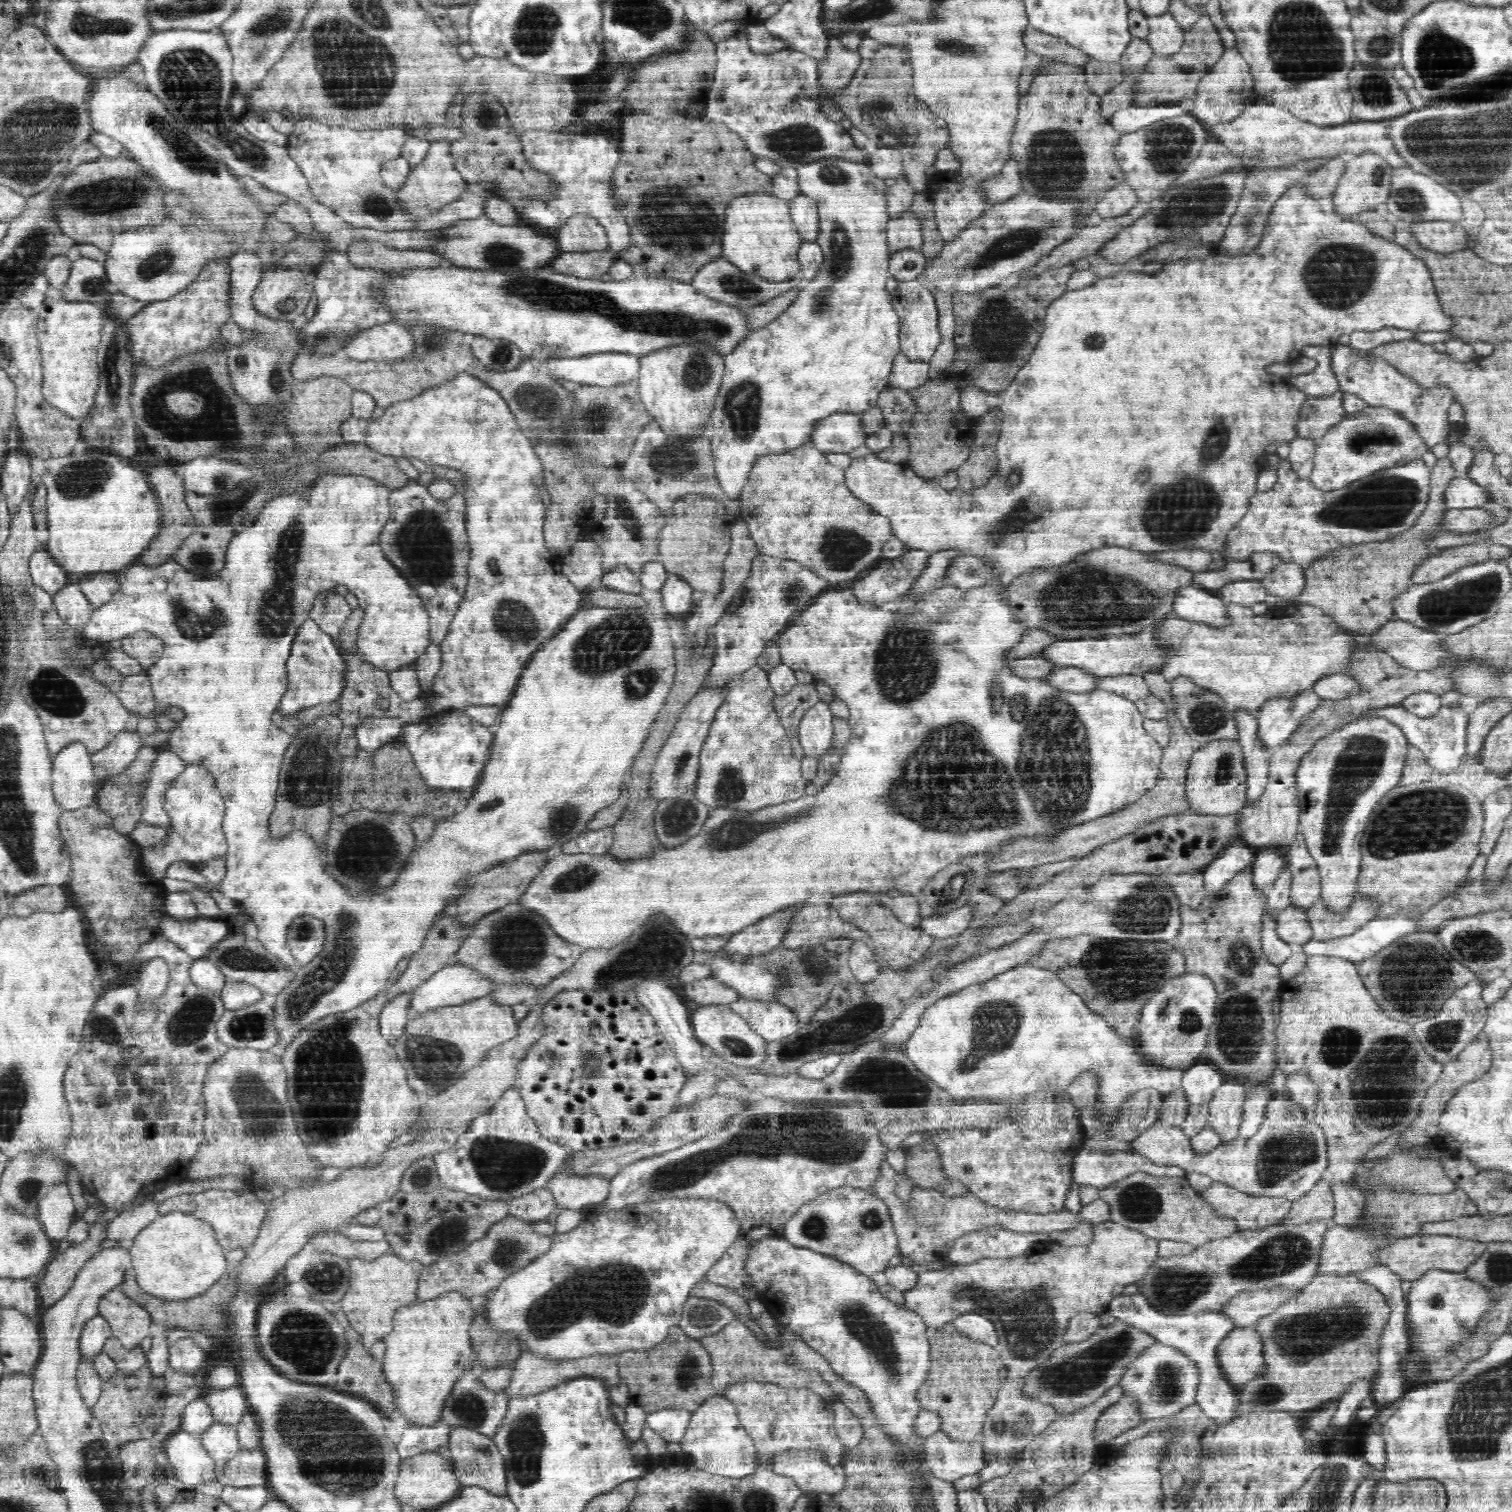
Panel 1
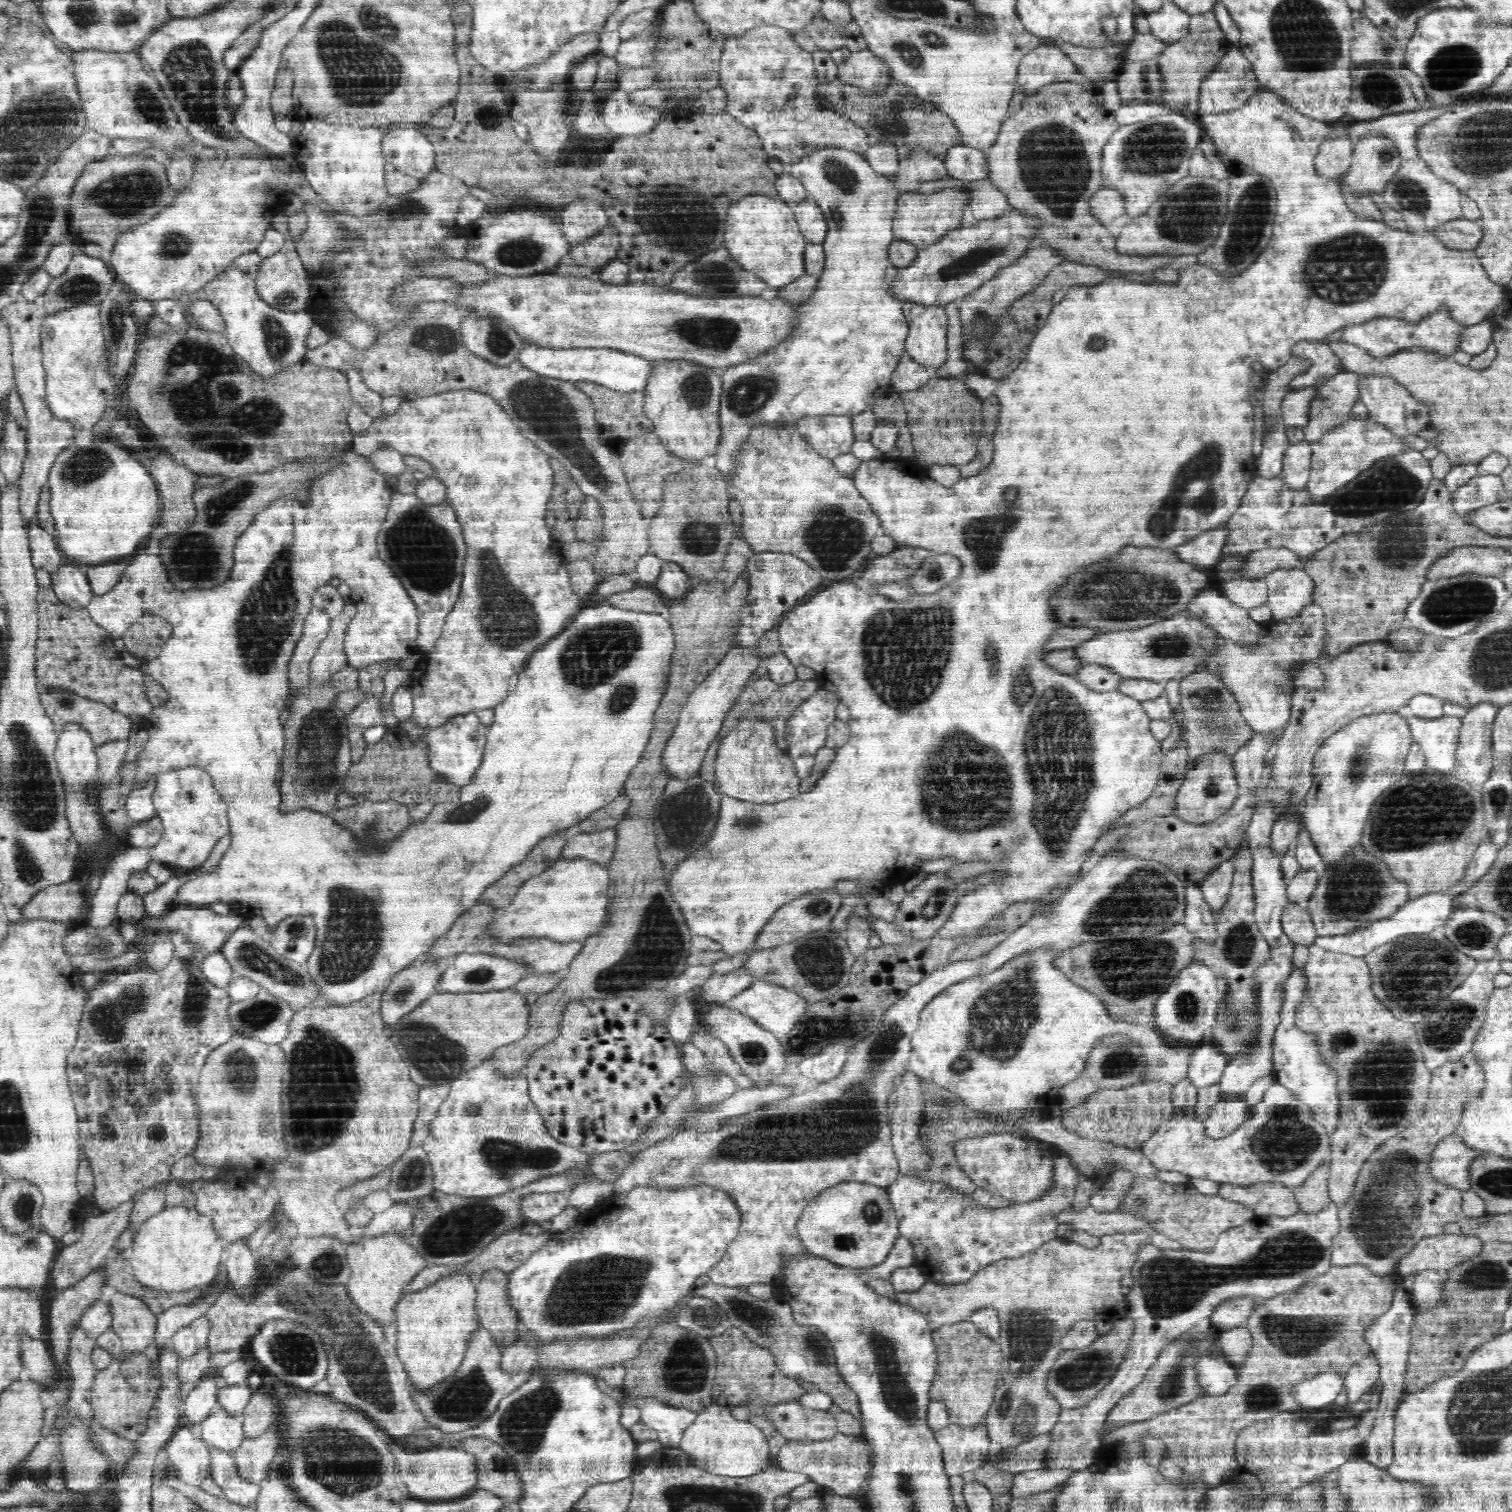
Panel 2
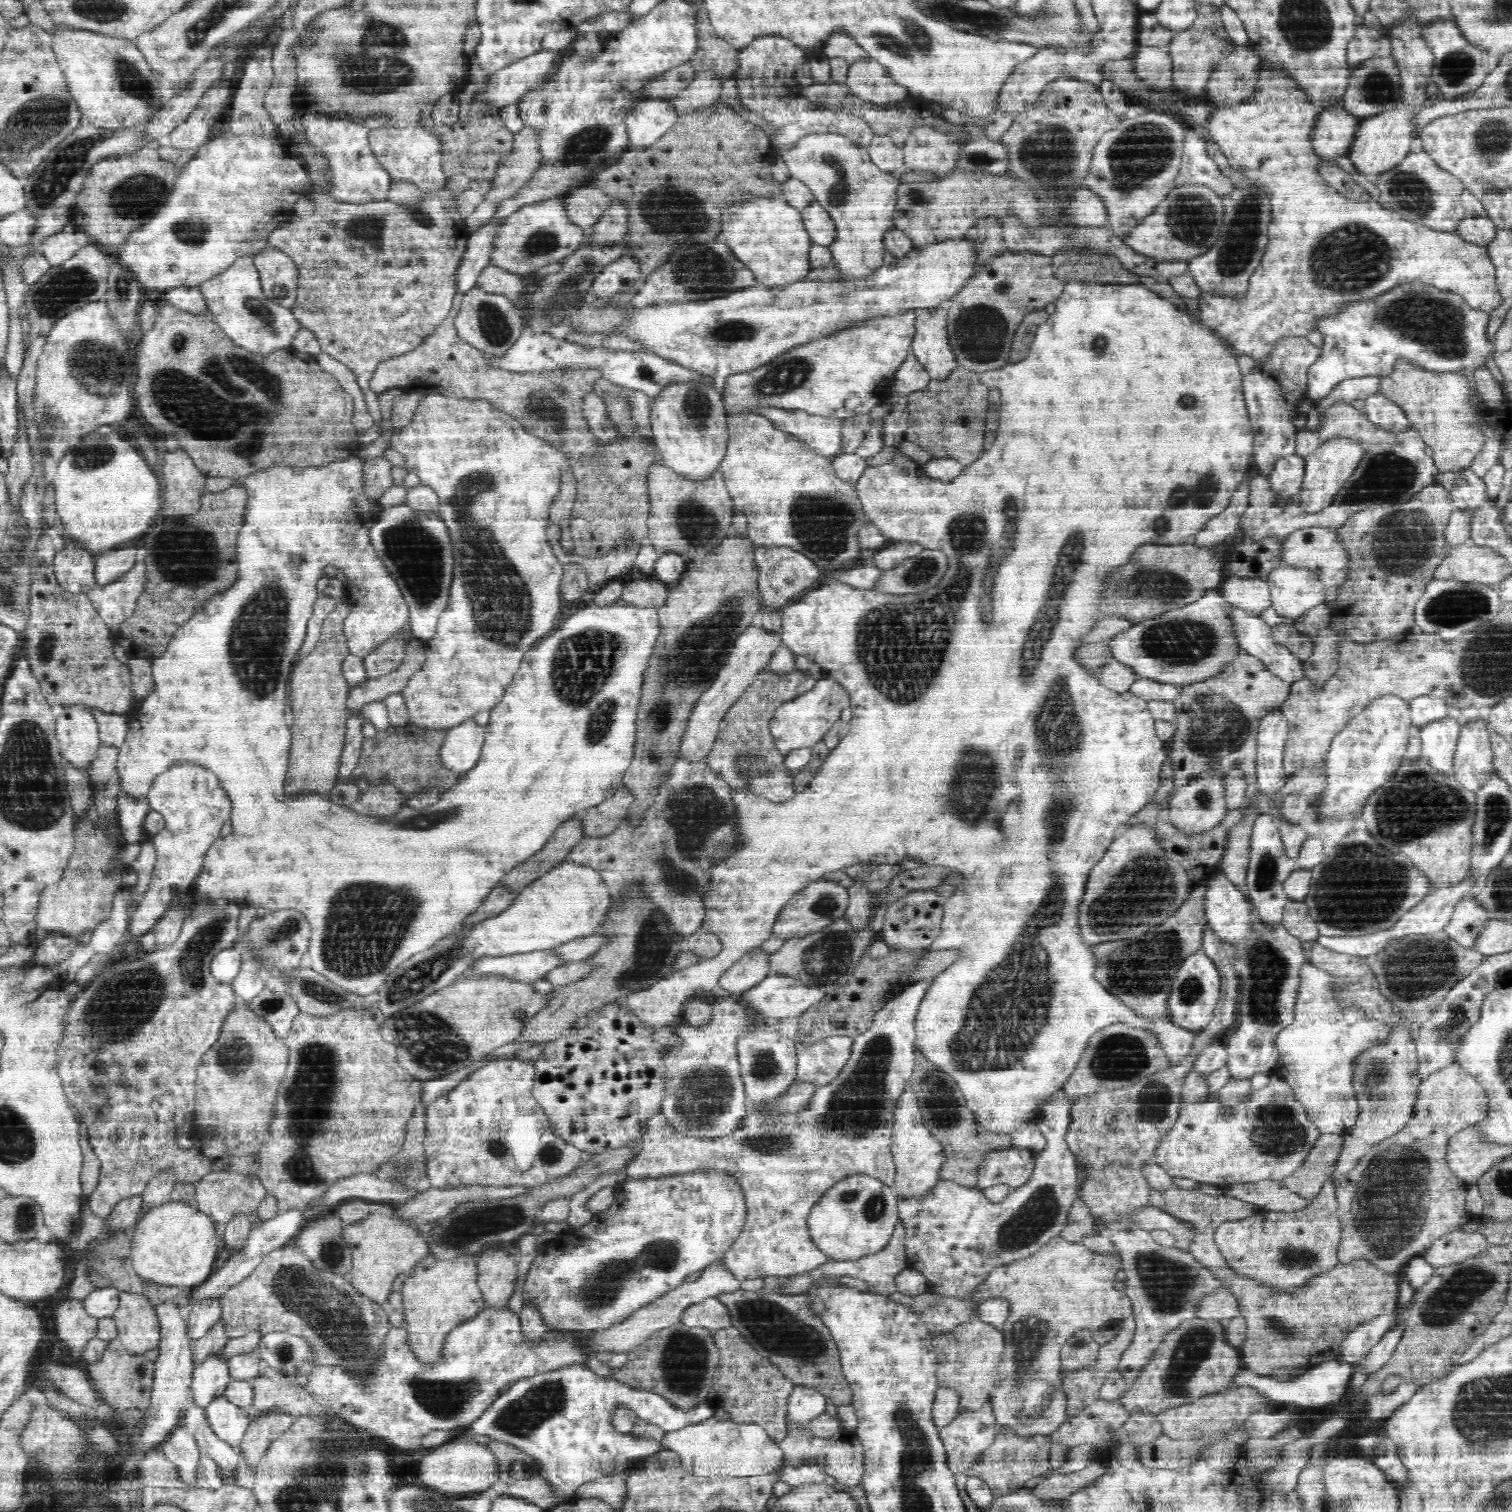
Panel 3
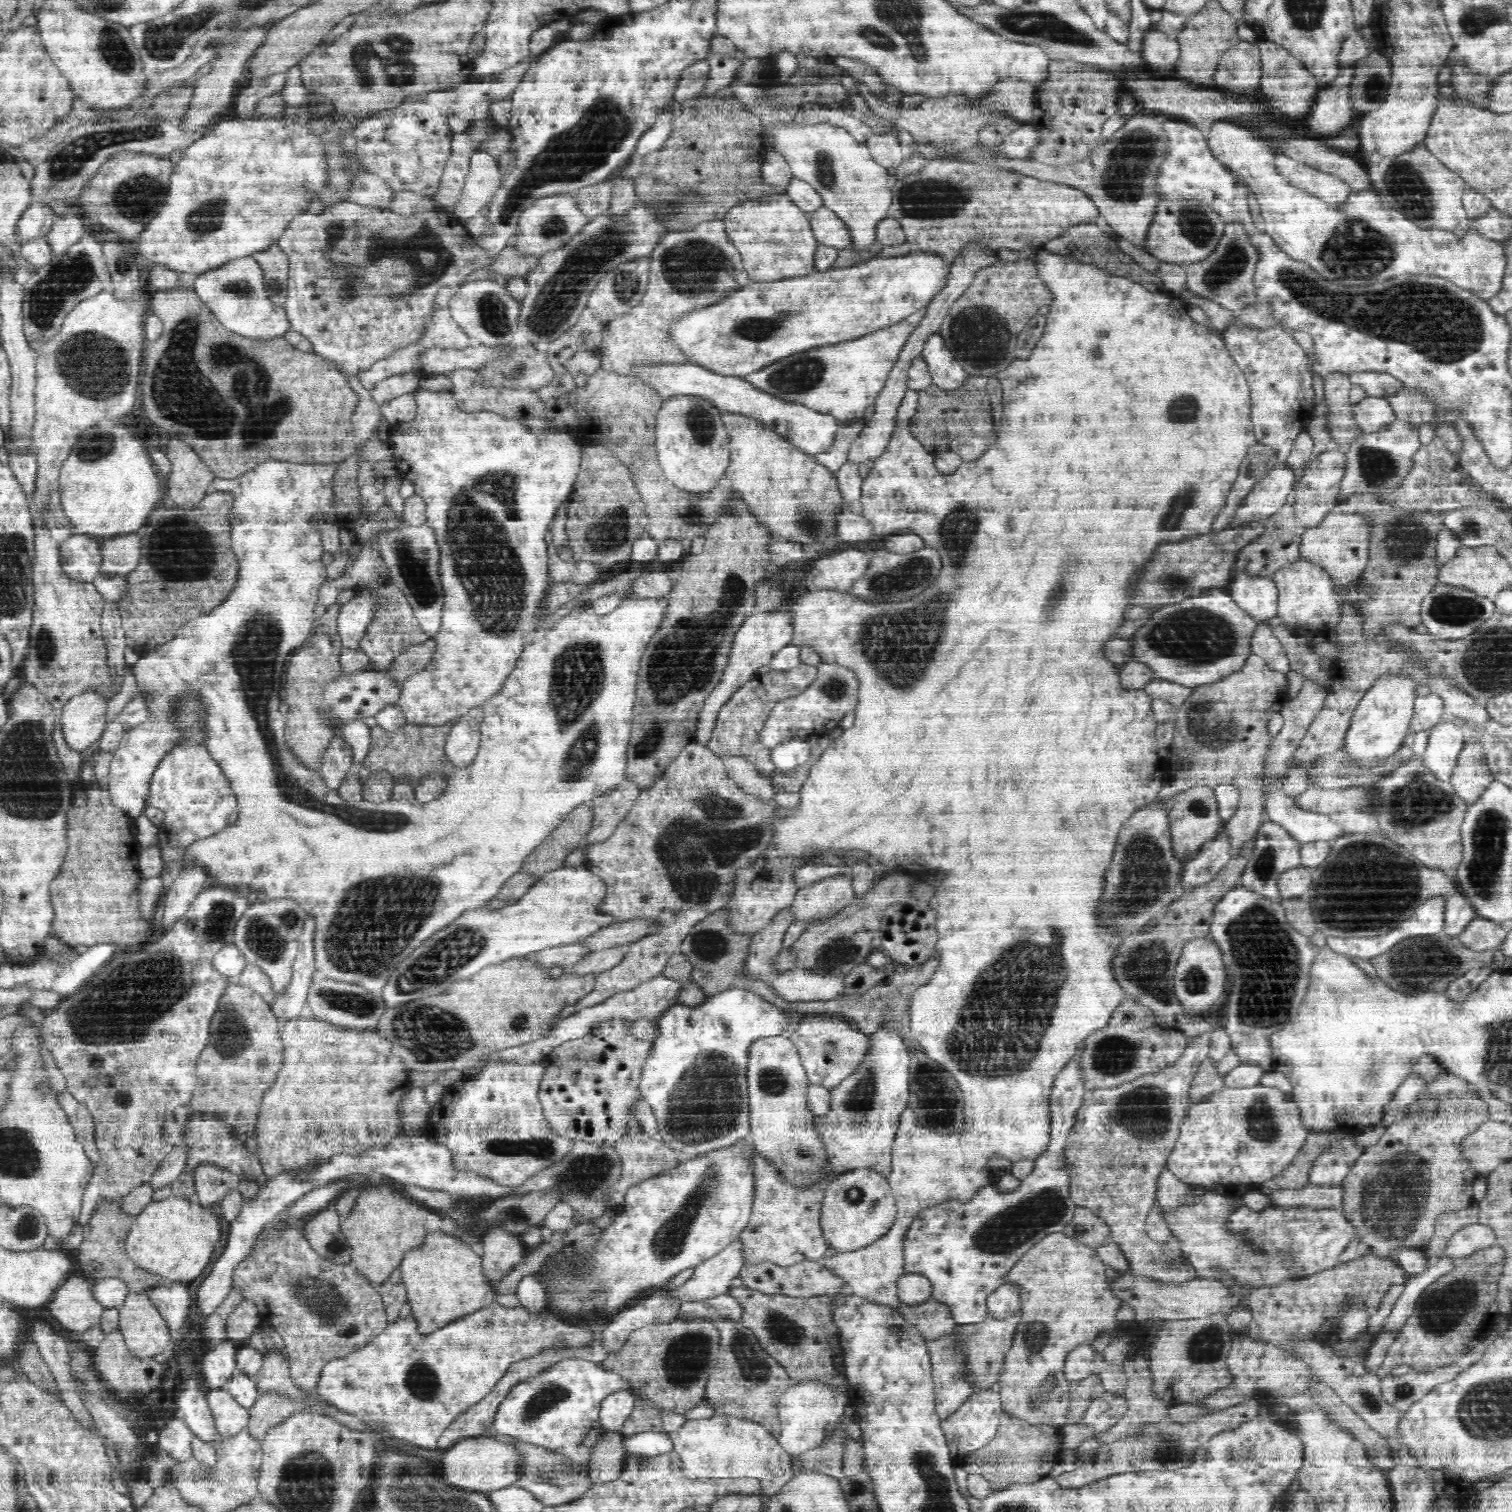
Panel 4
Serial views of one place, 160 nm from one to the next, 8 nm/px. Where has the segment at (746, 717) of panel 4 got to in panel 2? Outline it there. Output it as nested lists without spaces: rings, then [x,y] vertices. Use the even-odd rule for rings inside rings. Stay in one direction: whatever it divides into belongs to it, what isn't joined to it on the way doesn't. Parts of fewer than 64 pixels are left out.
[[[755,673],[753,677],[752,682],[746,686],[745,690],[737,698],[734,706],[727,712],[720,732],[709,746],[703,764],[698,770],[699,775],[704,780],[709,780],[713,783],[719,782],[718,764],[720,745],[735,728],[738,728],[738,725],[742,723],[741,720],[746,717],[748,719],[756,719],[756,723],[764,723],[765,726],[768,726],[769,730],[772,730],[772,735],[774,735],[776,747],[784,752],[784,722],[788,720],[788,714],[792,712],[792,708],[796,708],[798,704],[802,704],[808,696],[812,696],[819,688],[815,680],[797,679],[790,683],[780,684],[780,682],[772,681],[772,676],[769,674],[760,675]]]

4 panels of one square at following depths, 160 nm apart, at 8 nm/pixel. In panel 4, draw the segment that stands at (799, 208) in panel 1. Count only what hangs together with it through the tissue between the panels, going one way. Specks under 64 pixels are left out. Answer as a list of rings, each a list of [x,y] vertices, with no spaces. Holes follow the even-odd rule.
[[[824,206],[807,216],[808,220],[812,220],[811,228],[814,228],[819,244],[838,249],[852,246],[852,234],[848,229],[847,221],[842,220],[830,208]]]

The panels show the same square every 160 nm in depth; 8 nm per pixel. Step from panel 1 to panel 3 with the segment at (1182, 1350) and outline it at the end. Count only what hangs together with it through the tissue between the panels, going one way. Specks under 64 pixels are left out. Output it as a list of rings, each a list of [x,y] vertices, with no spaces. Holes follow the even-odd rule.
[[[1336,1358],[1321,1361],[1320,1364],[1311,1366],[1307,1375],[1304,1375],[1304,1380],[1296,1382],[1296,1384],[1277,1384],[1276,1380],[1270,1380],[1268,1374],[1259,1375],[1245,1368],[1239,1374],[1237,1380],[1242,1387],[1252,1387],[1261,1393],[1268,1400],[1276,1403],[1291,1403],[1302,1404],[1302,1406],[1318,1406],[1318,1404],[1328,1404],[1343,1398],[1344,1388],[1351,1380],[1351,1375],[1354,1372],[1354,1367],[1351,1364],[1338,1361]]]

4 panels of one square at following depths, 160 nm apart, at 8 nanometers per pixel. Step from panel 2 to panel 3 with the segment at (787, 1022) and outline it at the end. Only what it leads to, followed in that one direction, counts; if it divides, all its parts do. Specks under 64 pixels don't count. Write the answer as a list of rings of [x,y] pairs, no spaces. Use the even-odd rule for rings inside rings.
[[[772,973],[754,988],[741,993],[742,1000],[754,1005],[760,1017],[769,1020],[802,1015],[814,1003],[819,1003],[829,989],[806,984],[799,977]]]

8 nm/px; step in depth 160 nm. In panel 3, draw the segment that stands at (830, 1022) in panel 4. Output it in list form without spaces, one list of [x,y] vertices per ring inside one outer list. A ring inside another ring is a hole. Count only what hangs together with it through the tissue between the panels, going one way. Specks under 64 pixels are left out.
[[[844,1034],[799,1041],[796,1044],[799,1080],[819,1087],[830,1084],[850,1060],[854,1042],[854,1037]]]

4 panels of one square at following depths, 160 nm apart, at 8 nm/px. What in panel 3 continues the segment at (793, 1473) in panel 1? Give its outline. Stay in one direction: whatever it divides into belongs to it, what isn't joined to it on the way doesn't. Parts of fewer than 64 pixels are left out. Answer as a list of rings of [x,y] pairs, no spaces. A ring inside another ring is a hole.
[[[796,1385],[790,1396],[786,1398],[785,1418],[786,1436],[779,1445],[785,1454],[786,1464],[800,1465],[805,1462],[815,1462],[822,1465],[830,1476],[835,1476],[842,1484],[860,1484],[863,1476],[863,1446],[854,1432],[843,1432],[830,1438],[820,1438],[811,1431],[810,1424],[819,1416],[826,1415],[828,1400],[824,1391],[819,1388]]]

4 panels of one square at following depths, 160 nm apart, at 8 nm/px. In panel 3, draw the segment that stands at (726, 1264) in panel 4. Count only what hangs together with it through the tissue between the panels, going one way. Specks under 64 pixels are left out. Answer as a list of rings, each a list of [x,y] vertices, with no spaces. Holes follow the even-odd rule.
[[[719,1257],[718,1260],[709,1263],[703,1268],[702,1275],[693,1282],[682,1281],[676,1288],[672,1288],[670,1292],[663,1293],[646,1306],[634,1311],[630,1318],[619,1325],[612,1325],[610,1328],[602,1331],[585,1332],[586,1339],[590,1337],[591,1352],[596,1350],[617,1350],[618,1352],[630,1352],[636,1344],[640,1344],[642,1340],[650,1332],[654,1332],[674,1322],[680,1321],[680,1316],[686,1307],[702,1302],[710,1297],[719,1297],[723,1293],[734,1292],[740,1289],[740,1280],[738,1280],[732,1272],[728,1270],[725,1257]]]

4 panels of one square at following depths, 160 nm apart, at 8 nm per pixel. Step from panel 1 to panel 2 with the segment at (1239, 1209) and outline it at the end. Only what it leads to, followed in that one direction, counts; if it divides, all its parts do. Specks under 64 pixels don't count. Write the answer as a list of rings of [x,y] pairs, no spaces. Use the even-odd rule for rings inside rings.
[[[1276,1182],[1221,1184],[1219,1195],[1253,1208],[1256,1215],[1292,1216],[1301,1211],[1289,1186]]]

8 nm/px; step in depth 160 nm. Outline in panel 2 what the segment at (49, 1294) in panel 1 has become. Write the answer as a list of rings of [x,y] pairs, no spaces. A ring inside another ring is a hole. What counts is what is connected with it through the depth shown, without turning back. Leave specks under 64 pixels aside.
[[[134,1199],[118,1204],[114,1208],[102,1212],[98,1216],[83,1218],[81,1222],[82,1237],[72,1245],[66,1245],[56,1258],[51,1270],[52,1282],[56,1290],[72,1287],[86,1278],[90,1273],[100,1269],[103,1262],[113,1252],[117,1245],[120,1235],[131,1226],[131,1214],[134,1210]]]

